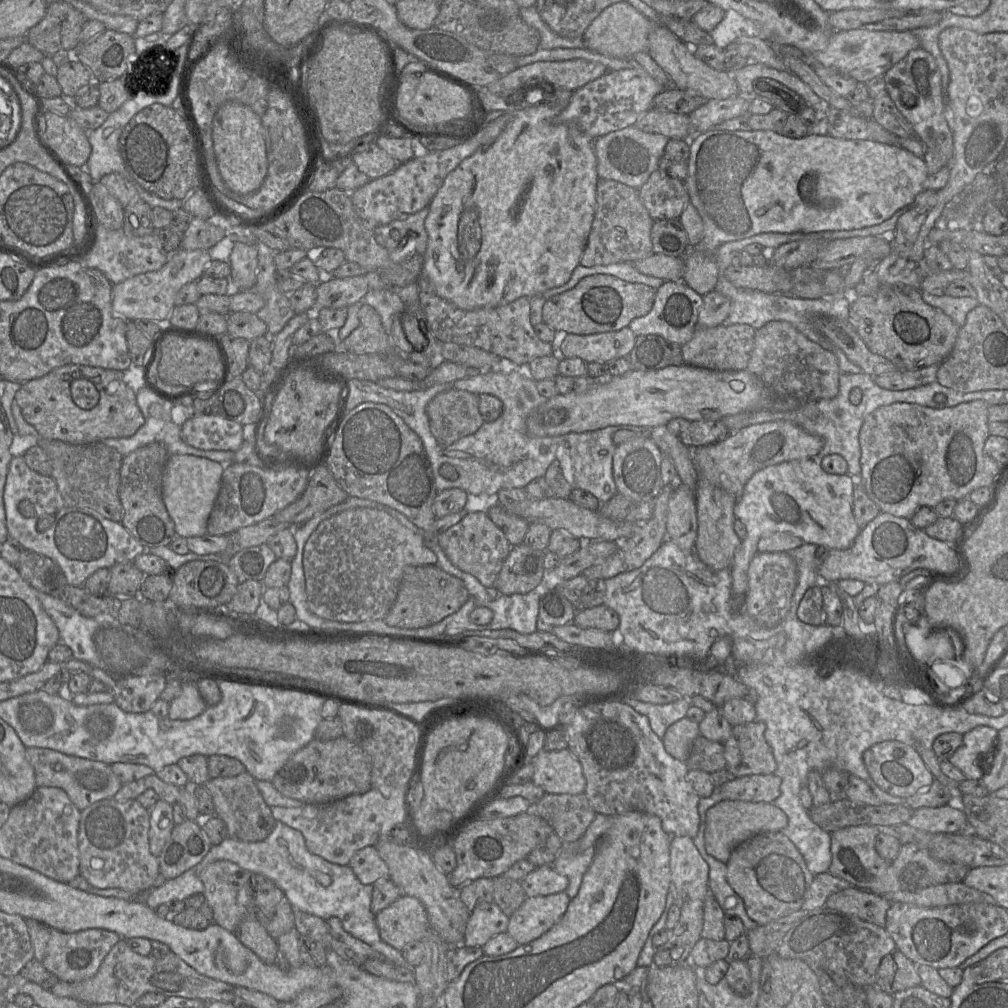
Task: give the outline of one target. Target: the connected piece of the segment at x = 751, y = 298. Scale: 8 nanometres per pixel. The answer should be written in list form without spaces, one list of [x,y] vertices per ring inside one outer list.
[[[773,232],[761,233],[741,240],[726,242],[720,245],[715,250],[715,252],[713,253],[713,259],[718,267],[718,280],[714,290],[727,297],[731,303],[730,313],[722,324],[724,325],[748,324],[756,330],[761,328],[762,326],[764,326],[766,323],[770,321],[776,321],[776,320],[787,321],[791,323],[798,331],[803,333],[808,339],[810,339],[813,342],[816,342],[824,349],[829,350],[833,354],[835,354],[838,360],[840,372],[848,373],[848,374],[860,373],[862,372],[861,368],[858,365],[852,363],[841,349],[839,349],[825,336],[819,333],[814,328],[811,322],[811,319],[815,315],[819,315],[819,314],[830,315],[840,319],[843,322],[847,322],[849,316],[848,314],[849,304],[851,301],[851,296],[848,292],[845,292],[843,290],[832,295],[825,295],[823,297],[815,298],[815,299],[799,298],[795,296],[786,296],[784,294],[769,294],[753,289],[737,287],[725,277],[726,269],[728,269],[732,265],[731,253],[733,253],[734,251],[741,251],[747,245],[754,244],[754,243],[760,244],[767,251],[770,251],[784,243],[797,241],[804,238],[816,238],[816,237],[813,237],[813,233],[808,233],[808,234],[773,233]]]

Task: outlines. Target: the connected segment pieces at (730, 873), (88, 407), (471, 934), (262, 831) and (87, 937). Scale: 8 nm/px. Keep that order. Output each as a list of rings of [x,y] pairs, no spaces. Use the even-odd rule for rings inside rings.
[[[781,832],[760,833],[739,844],[726,866],[728,884],[742,898],[749,918],[758,925],[801,909],[815,876],[797,847]]]
[[[68,364],[47,375],[21,384],[15,394],[26,422],[38,432],[40,439],[61,440],[69,444],[89,444],[107,438],[130,437],[144,424],[144,416],[136,401],[136,392],[123,380],[123,371],[101,367]]]
[[[495,902],[478,905],[470,912],[462,945],[483,947],[493,936],[505,932],[508,924],[509,916]]]
[[[246,771],[233,777],[211,778],[204,784],[212,797],[215,815],[224,821],[228,836],[231,838],[247,842],[262,841],[274,829],[276,820],[270,807],[263,800],[255,781]]]
[[[34,919],[25,920],[34,949],[34,958],[60,981],[65,982],[78,982],[93,977],[111,948],[122,939],[117,933],[105,929],[91,928],[65,933]]]

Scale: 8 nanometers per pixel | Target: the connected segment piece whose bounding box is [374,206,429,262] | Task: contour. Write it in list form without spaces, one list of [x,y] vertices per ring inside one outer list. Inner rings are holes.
[[[426,206],[406,218],[375,228],[374,232],[384,237],[392,261],[401,262],[415,253],[424,255],[428,241],[424,222],[428,212],[429,206]]]

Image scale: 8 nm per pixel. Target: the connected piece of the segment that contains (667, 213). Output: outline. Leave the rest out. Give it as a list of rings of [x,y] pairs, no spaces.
[[[658,168],[651,173],[648,180],[638,189],[639,197],[653,220],[679,219],[689,196],[683,181],[672,178],[667,172]]]

